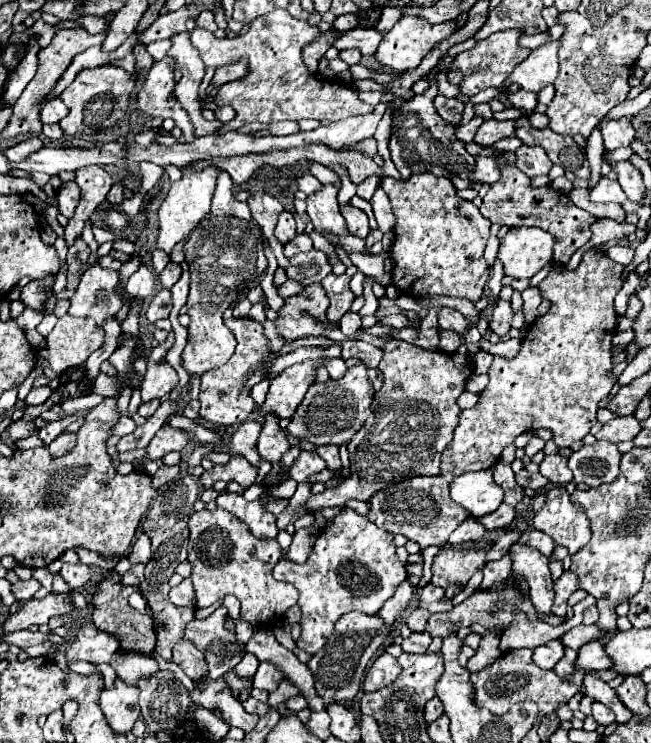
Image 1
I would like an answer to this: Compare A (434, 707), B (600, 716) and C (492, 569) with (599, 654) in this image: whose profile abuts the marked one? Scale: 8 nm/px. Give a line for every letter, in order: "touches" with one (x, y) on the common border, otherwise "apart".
A: apart
B: apart
C: apart

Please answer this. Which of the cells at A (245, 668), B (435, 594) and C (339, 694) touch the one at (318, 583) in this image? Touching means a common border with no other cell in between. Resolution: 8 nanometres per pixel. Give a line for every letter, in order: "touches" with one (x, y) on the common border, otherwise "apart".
A: apart
B: apart
C: touches (336, 621)

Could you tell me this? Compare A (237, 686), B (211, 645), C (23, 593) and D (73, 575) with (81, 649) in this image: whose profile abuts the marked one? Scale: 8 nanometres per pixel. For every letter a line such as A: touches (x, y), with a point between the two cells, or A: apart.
A: apart
B: apart
C: apart
D: apart

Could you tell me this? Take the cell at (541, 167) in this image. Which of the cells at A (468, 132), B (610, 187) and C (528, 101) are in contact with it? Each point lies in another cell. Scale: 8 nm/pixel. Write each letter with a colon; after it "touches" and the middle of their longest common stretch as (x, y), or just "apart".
A: apart
B: apart
C: apart

